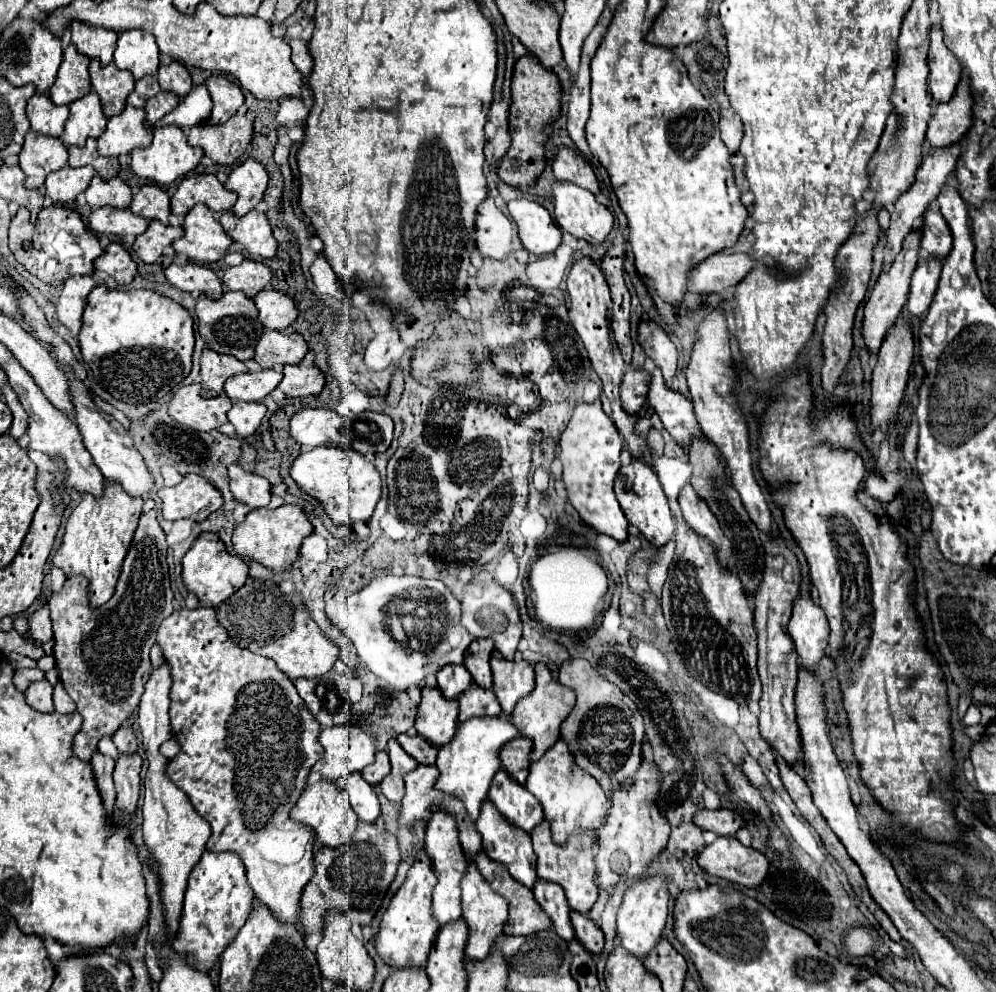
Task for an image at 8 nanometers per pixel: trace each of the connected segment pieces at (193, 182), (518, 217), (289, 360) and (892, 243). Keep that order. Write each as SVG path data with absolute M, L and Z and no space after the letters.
M192 174L186 176L176 194L172 196L172 214L186 216L194 204L206 204L214 212L232 210L236 194L226 190L214 174Z
M520 198L508 202L508 212L518 226L520 242L530 254L546 256L558 248L562 232L546 208L532 200Z
M264 332L256 344L254 360L260 364L260 368L270 370L278 366L298 364L304 354L308 352L308 346L302 336L294 332Z
M950 146L950 148L942 148L942 150L932 150L932 152L928 152L928 156L924 158L922 166L920 166L918 172L916 172L914 184L908 188L906 194L902 194L902 196L898 198L898 202L896 202L896 204L892 206L892 210L890 210L890 226L888 226L888 230L884 232L884 234L886 234L888 248L890 248L890 254L898 254L900 248L902 248L902 240L904 240L912 230L918 230L918 228L920 228L924 210L926 210L928 204L938 196L942 184L946 184L946 176L954 170L958 156L960 156L960 146Z

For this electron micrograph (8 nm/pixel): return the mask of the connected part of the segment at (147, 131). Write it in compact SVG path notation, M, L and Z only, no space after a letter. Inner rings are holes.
M126 106L122 114L108 118L104 134L96 140L98 154L116 158L130 154L134 148L146 148L152 142L152 126L146 122L142 108Z

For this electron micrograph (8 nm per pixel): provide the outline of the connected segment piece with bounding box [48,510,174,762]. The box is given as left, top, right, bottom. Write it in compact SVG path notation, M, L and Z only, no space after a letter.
M150 510L140 516L138 530L134 534L132 546L124 558L122 574L116 584L116 592L108 604L98 610L88 608L86 598L86 580L84 578L68 578L62 592L54 594L48 600L52 624L54 624L54 658L56 668L60 672L60 682L66 688L68 696L74 700L76 710L82 714L82 728L74 736L72 750L80 760L90 762L90 756L98 750L98 742L102 736L114 736L114 732L132 716L138 708L140 696L144 692L144 682L152 670L150 664L150 648L156 642L156 630L160 622L172 614L174 610L174 596L168 578L168 564L166 564L166 534L156 520L158 512Z

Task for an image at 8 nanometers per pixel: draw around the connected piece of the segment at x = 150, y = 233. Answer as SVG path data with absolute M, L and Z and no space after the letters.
M152 220L148 224L148 230L134 240L132 250L142 262L152 264L152 262L156 262L160 258L162 250L180 236L182 236L181 227L164 226L162 222Z

